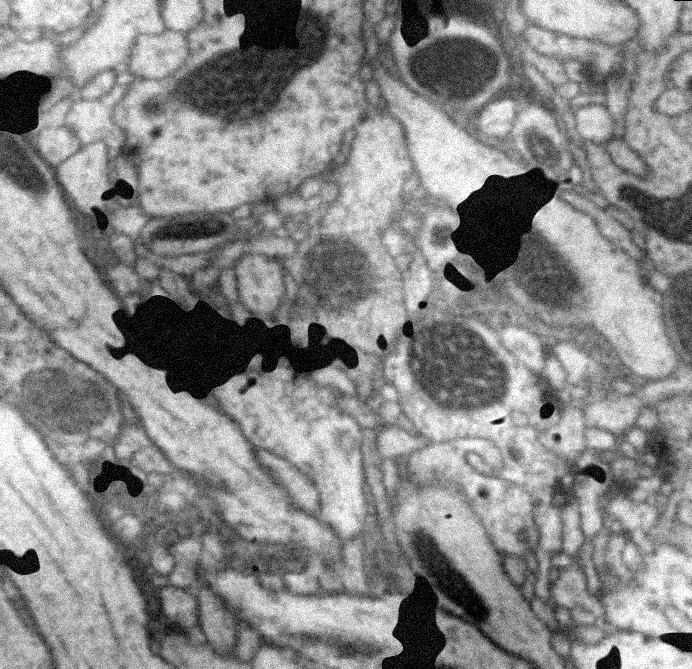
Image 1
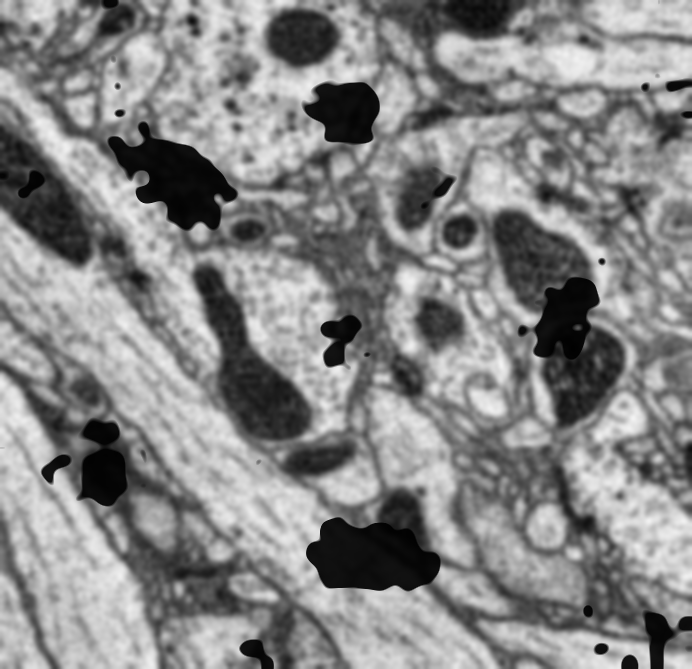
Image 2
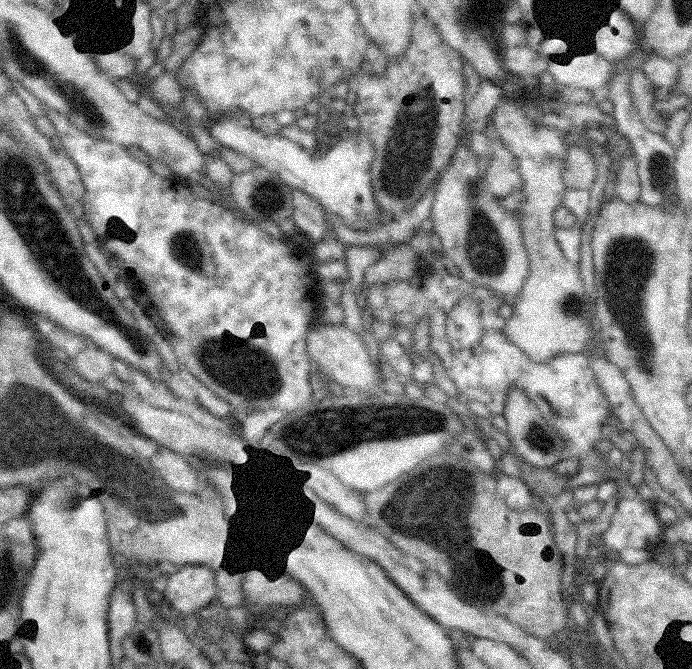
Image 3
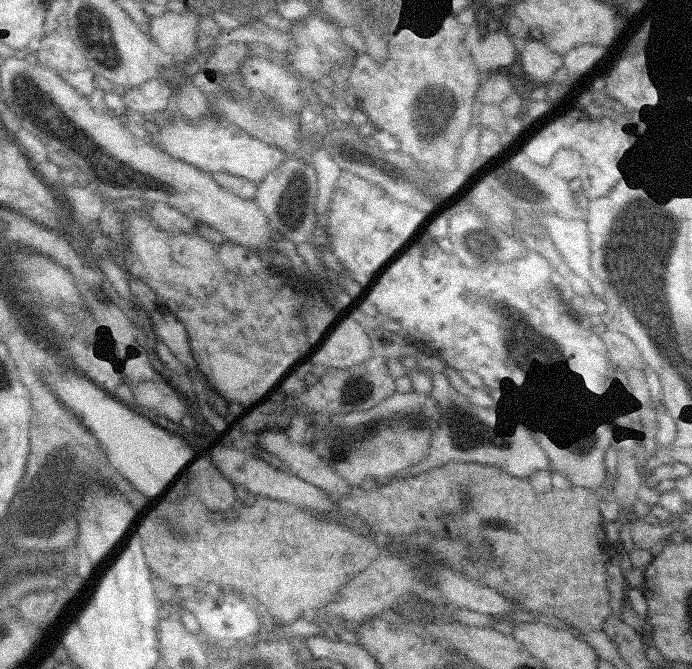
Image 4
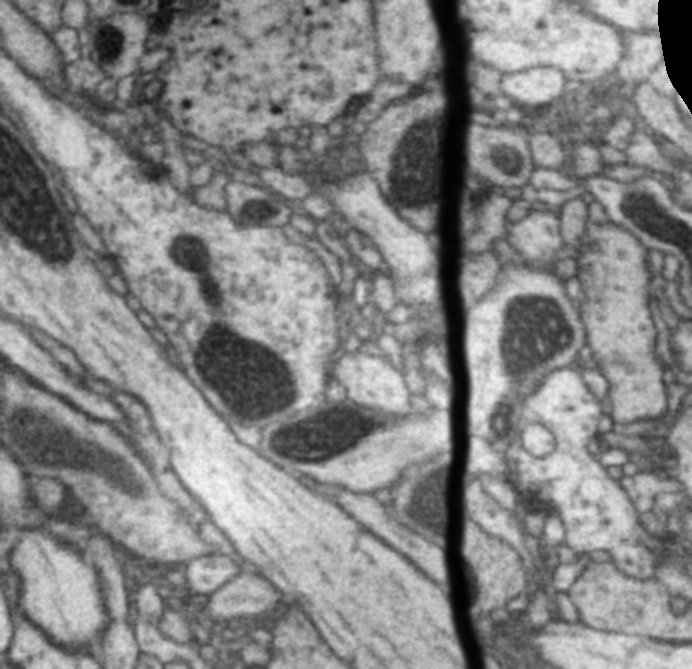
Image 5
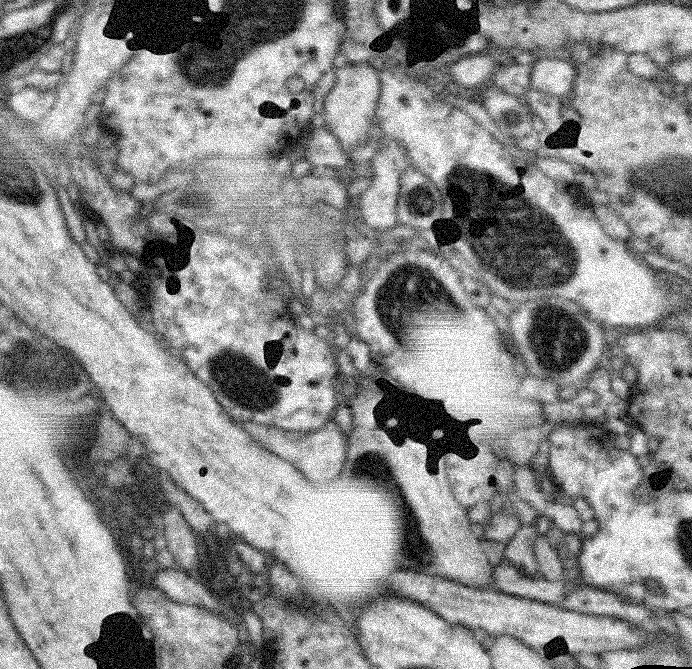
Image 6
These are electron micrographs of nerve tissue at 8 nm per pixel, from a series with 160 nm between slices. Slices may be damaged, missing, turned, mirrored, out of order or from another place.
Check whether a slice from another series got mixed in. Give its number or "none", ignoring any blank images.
none

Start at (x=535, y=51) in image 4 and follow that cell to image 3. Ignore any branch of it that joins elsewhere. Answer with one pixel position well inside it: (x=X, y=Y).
(x=524, y=61)

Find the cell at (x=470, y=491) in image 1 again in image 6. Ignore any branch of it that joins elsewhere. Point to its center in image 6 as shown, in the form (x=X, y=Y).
(x=472, y=467)

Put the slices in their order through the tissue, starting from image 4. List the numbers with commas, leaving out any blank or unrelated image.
4, 3, 5, 2, 6, 1

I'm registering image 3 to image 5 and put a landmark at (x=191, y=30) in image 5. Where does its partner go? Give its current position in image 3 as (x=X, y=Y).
(x=198, y=29)

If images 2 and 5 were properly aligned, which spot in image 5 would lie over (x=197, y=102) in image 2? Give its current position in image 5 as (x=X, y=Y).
(x=184, y=83)

